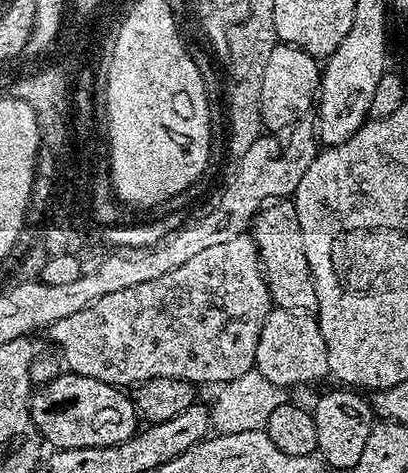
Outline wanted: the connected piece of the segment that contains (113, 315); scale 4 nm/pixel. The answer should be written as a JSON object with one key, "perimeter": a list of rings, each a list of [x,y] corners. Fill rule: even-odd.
{"perimeter":[[[241,235],[234,239],[226,239],[226,243],[209,247],[206,251],[198,251],[198,255],[193,255],[187,263],[182,263],[182,267],[174,271],[166,271],[166,275],[162,275],[159,279],[150,279],[150,283],[138,283],[138,287],[125,287],[123,291],[114,291],[110,295],[102,295],[102,299],[94,299],[90,307],[82,307],[82,311],[74,311],[74,315],[70,315],[67,319],[58,319],[58,323],[54,323],[51,327],[50,336],[53,343],[57,345],[55,348],[67,372],[86,375],[90,379],[98,379],[107,385],[139,387],[150,379],[165,377],[191,381],[197,387],[203,387],[203,385],[221,387],[228,381],[238,379],[240,375],[245,375],[246,372],[254,369],[258,339],[262,335],[262,323],[266,323],[268,314],[273,308],[270,291],[264,282],[263,273],[260,272],[260,256],[256,254],[256,245],[252,242],[251,236]]]}

